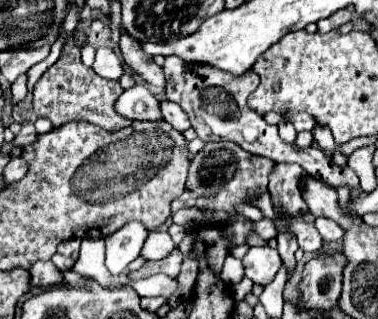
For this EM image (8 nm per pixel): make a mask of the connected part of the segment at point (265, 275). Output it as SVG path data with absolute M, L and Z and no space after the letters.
M249 247L247 255L243 257L243 267L245 267L245 277L265 287L273 281L273 277L281 269L281 257L277 249L271 247Z

